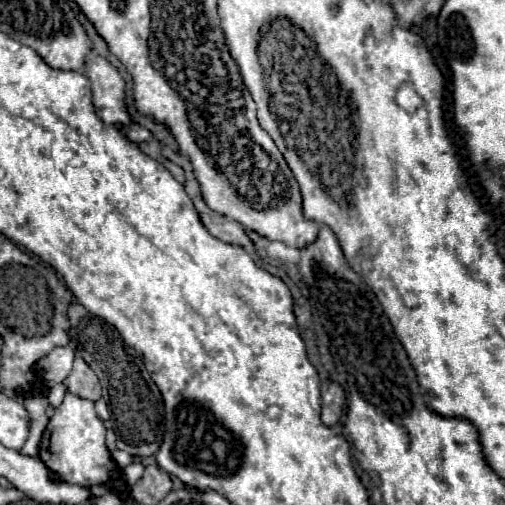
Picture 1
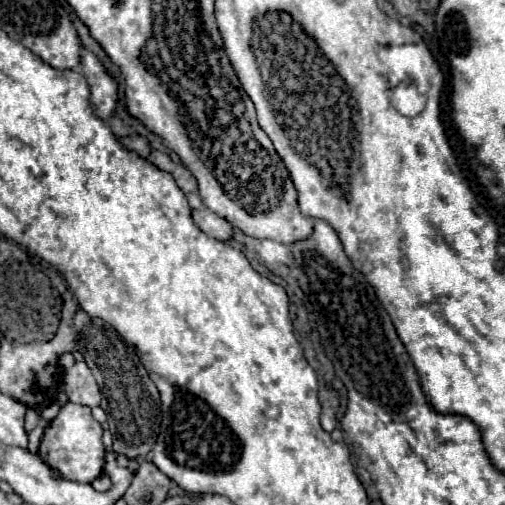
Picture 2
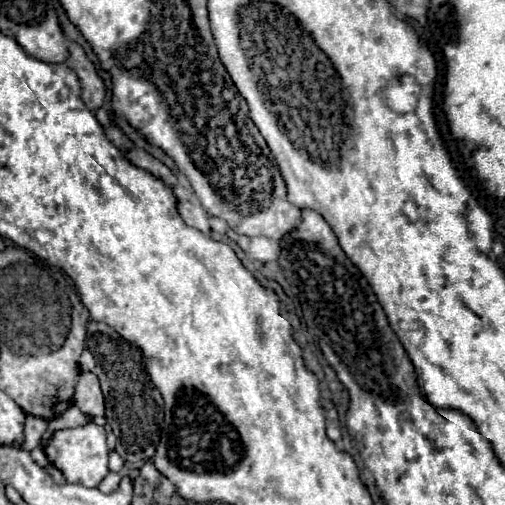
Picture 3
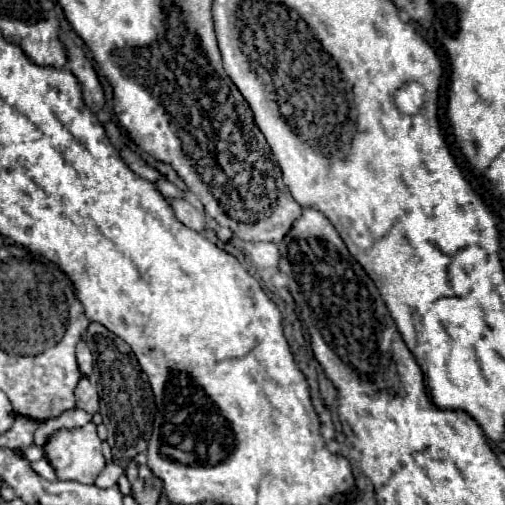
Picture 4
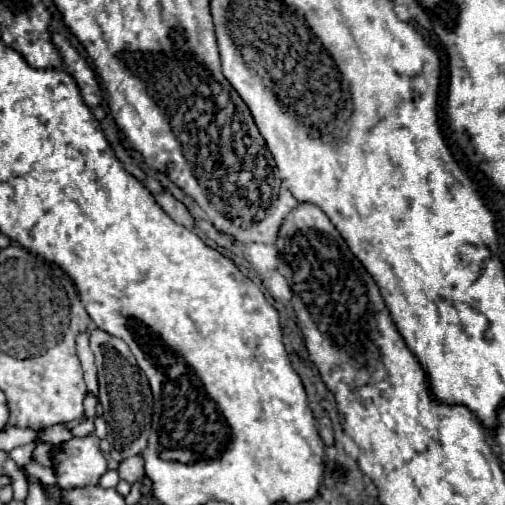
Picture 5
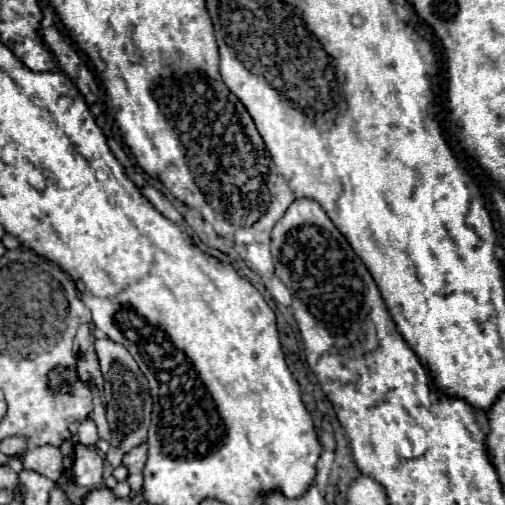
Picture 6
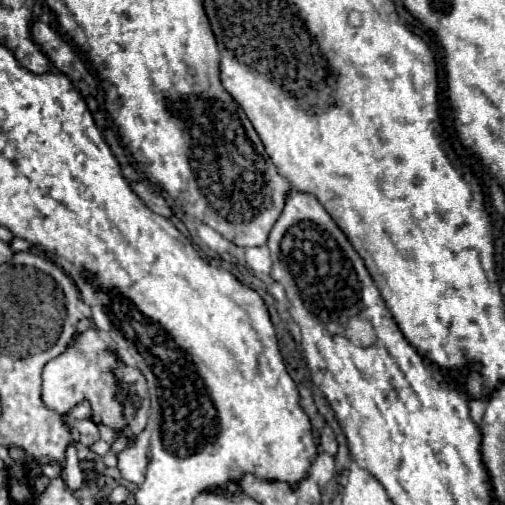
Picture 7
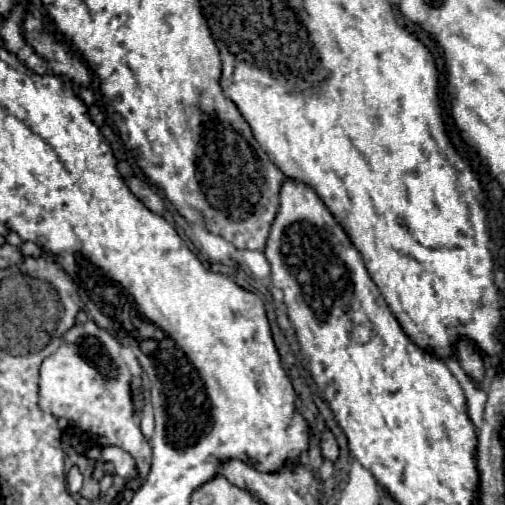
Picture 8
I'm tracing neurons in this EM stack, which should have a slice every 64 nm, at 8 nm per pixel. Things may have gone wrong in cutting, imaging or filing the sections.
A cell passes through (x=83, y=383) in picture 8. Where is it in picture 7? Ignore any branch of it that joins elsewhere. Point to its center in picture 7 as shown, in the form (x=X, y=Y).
(x=84, y=372)

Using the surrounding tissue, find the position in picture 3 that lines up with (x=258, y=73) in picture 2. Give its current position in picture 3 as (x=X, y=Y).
(x=252, y=69)

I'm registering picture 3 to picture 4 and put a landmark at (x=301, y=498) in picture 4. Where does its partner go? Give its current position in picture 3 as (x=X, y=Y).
(x=307, y=502)

